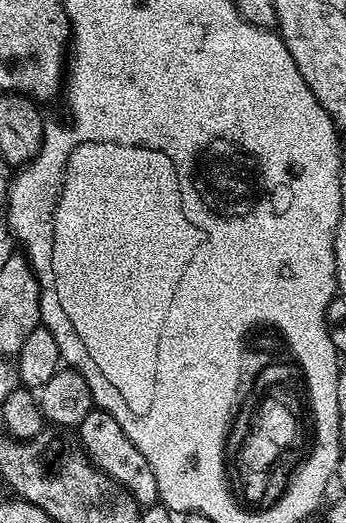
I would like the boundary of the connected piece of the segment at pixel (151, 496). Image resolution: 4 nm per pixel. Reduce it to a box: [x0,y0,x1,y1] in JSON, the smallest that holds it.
[77,408,161,506]

